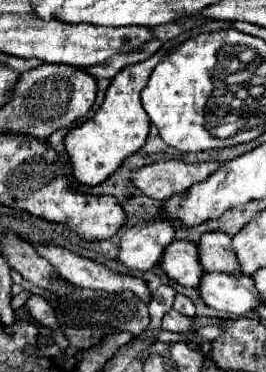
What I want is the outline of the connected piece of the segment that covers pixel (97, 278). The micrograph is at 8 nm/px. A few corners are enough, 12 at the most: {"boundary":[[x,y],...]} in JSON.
{"boundary":[[56,245],[38,255],[74,287],[132,291],[150,299],[144,279],[118,275]]}

